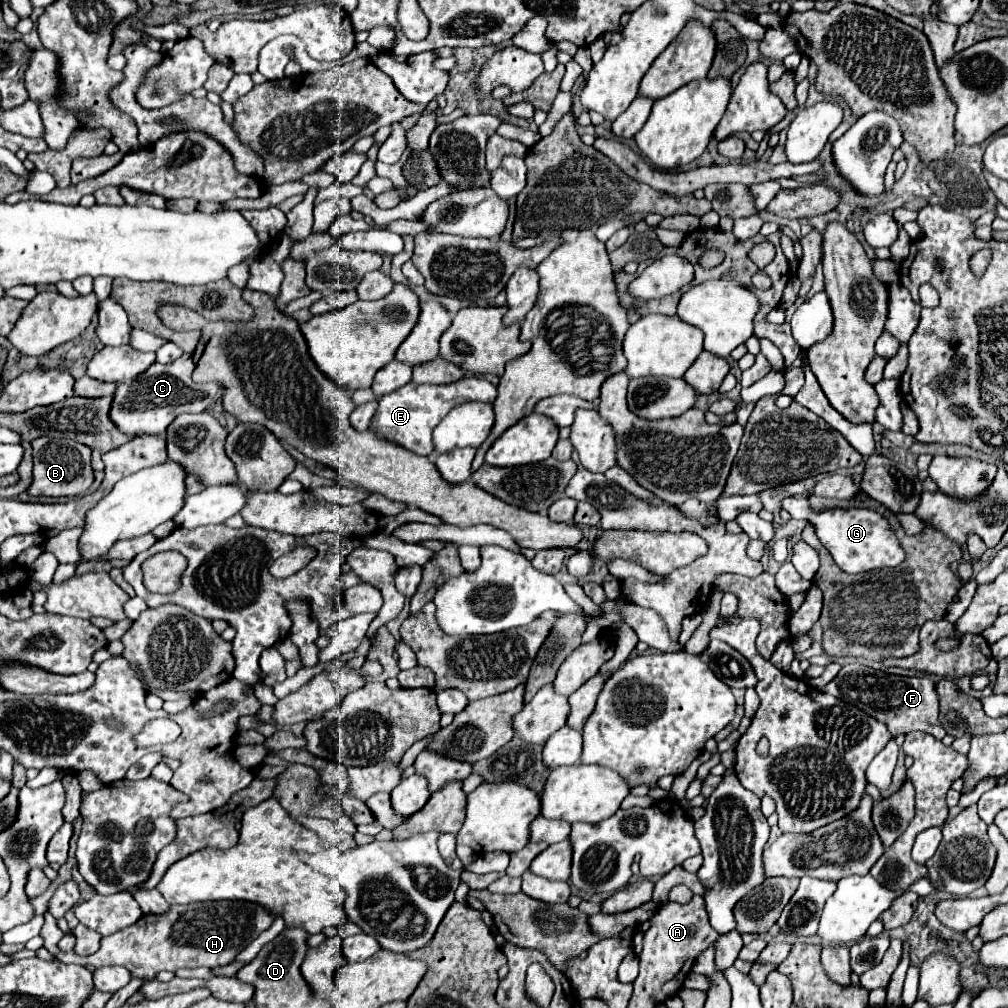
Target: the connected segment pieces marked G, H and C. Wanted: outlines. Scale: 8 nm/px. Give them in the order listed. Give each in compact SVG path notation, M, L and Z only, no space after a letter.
M788 497L782 501L782 508L789 511L789 515L797 515L795 519L807 521L821 545L831 553L835 563L845 571L845 573L867 573L875 569L895 569L905 561L905 549L899 545L893 529L889 527L889 521L879 515L873 509L827 509L827 511L815 511L809 505L807 497Z
M205 901L205 903L187 903L187 905L171 905L161 915L143 915L135 925L129 925L109 937L101 939L101 947L97 953L79 957L73 951L63 953L57 947L64 933L57 927L57 919L45 911L45 919L41 935L45 939L45 947L59 959L61 963L77 963L77 965L121 965L131 971L133 977L139 979L155 979L159 971L177 971L181 967L221 967L229 965L249 943L253 943L259 933L267 931L273 923L273 917L265 913L259 905L247 901Z
M183 353L179 359L173 363L161 365L153 363L147 371L139 375L139 379L131 379L127 383L121 383L115 399L113 399L113 409L111 417L113 423L123 431L123 433L149 433L149 435L165 435L167 427L175 421L177 415L181 413L201 413L215 405L225 393L225 387L221 383L203 383L197 385L191 379L193 373L193 361L191 355Z

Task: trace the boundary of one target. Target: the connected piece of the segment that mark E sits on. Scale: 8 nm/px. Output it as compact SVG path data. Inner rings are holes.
M461 377L459 381L445 383L445 385L407 383L401 389L379 399L379 409L371 421L371 431L397 445L403 445L405 449L417 455L431 455L433 429L455 405L465 401L495 401L495 397L497 397L497 387L483 377Z

